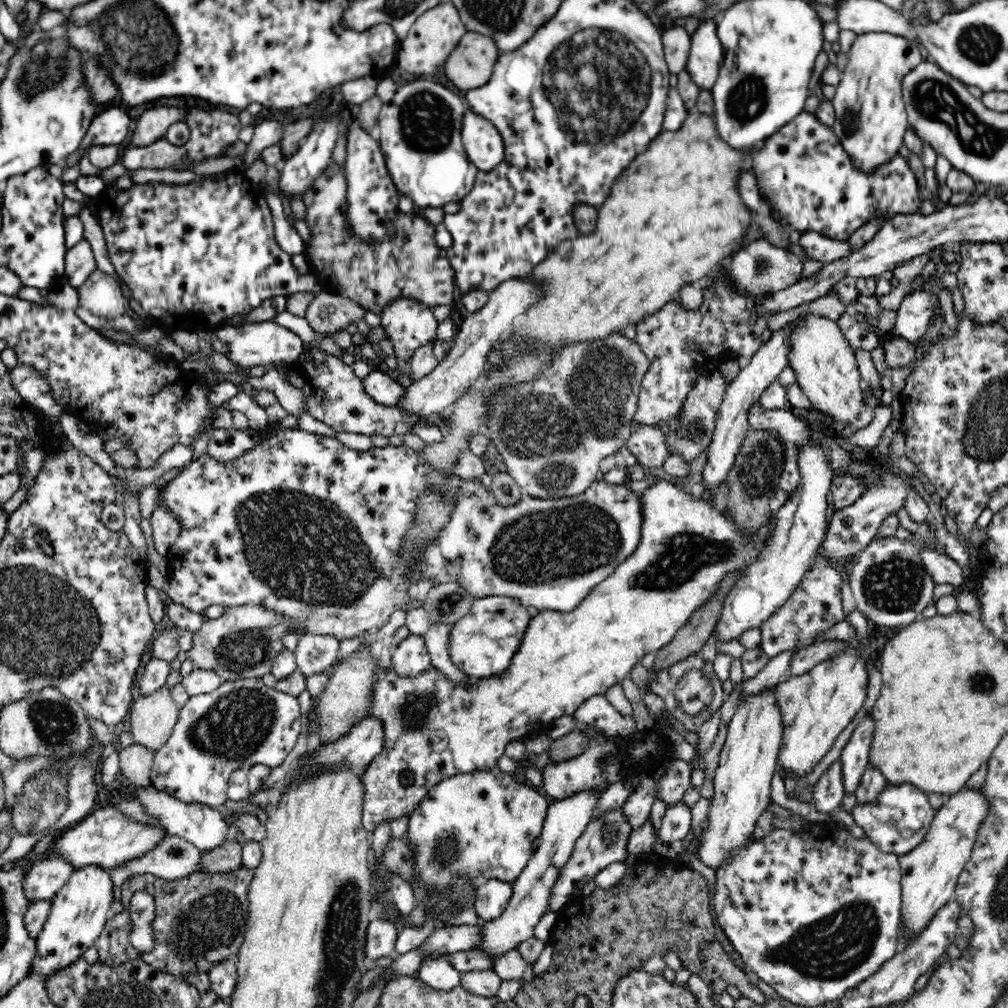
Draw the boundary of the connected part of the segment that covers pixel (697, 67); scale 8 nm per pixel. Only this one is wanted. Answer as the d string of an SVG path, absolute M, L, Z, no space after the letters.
M700 21L691 35L686 71L701 89L711 89L719 75L723 61L723 48L717 35L716 22Z

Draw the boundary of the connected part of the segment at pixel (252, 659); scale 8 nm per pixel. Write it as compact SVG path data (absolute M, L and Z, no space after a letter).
M248 604L248 606L228 607L226 613L216 620L207 619L197 630L193 639L193 648L187 651L187 659L194 663L194 668L212 670L219 674L222 680L236 680L237 678L260 679L264 674L271 672L274 660L278 654L285 650L282 638L288 634L298 634L293 620L287 616L281 616L274 610Z

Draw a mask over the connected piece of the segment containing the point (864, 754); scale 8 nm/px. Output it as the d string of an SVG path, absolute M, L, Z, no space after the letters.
M868 714L854 728L848 742L843 748L840 759L842 779L844 779L844 794L855 793L862 773L869 765L869 752L874 734L874 718Z

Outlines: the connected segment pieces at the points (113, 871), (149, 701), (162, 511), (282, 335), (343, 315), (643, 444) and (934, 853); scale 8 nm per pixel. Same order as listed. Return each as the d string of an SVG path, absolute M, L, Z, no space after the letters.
M169 834L156 846L152 853L137 860L126 862L126 864L120 864L116 868L110 868L108 871L110 871L110 879L112 879L114 886L121 886L132 875L143 874L154 875L158 879L171 881L184 879L185 876L192 874L203 874L201 866L199 866L200 860L202 860L202 854L199 848L180 836Z
M165 685L156 692L140 696L128 715L133 742L154 751L160 750L179 718L178 704Z
M156 507L148 521L152 525L156 552L166 556L181 531L179 520L167 507Z
M273 320L246 323L240 326L222 324L215 328L214 333L220 342L224 342L228 346L228 360L232 360L242 370L250 370L254 366L264 366L264 364L272 364L272 362L292 364L306 349L306 344L296 333L274 323Z
M322 289L310 302L305 318L316 334L329 337L334 332L346 331L348 324L364 319L367 312L366 307L350 297Z
M641 423L632 428L625 446L647 470L662 467L669 452L666 443L663 442L663 434L655 426Z
M966 786L958 790L956 794L948 795L944 804L940 806L934 815L931 827L928 829L925 839L906 855L899 856L901 866L901 921L899 928L905 936L905 942L912 942L920 932L930 924L934 914L942 906L946 906L954 898L955 885L958 877L963 871L964 865L969 861L974 850L979 824L989 811L989 804L982 794L981 787L969 789Z

